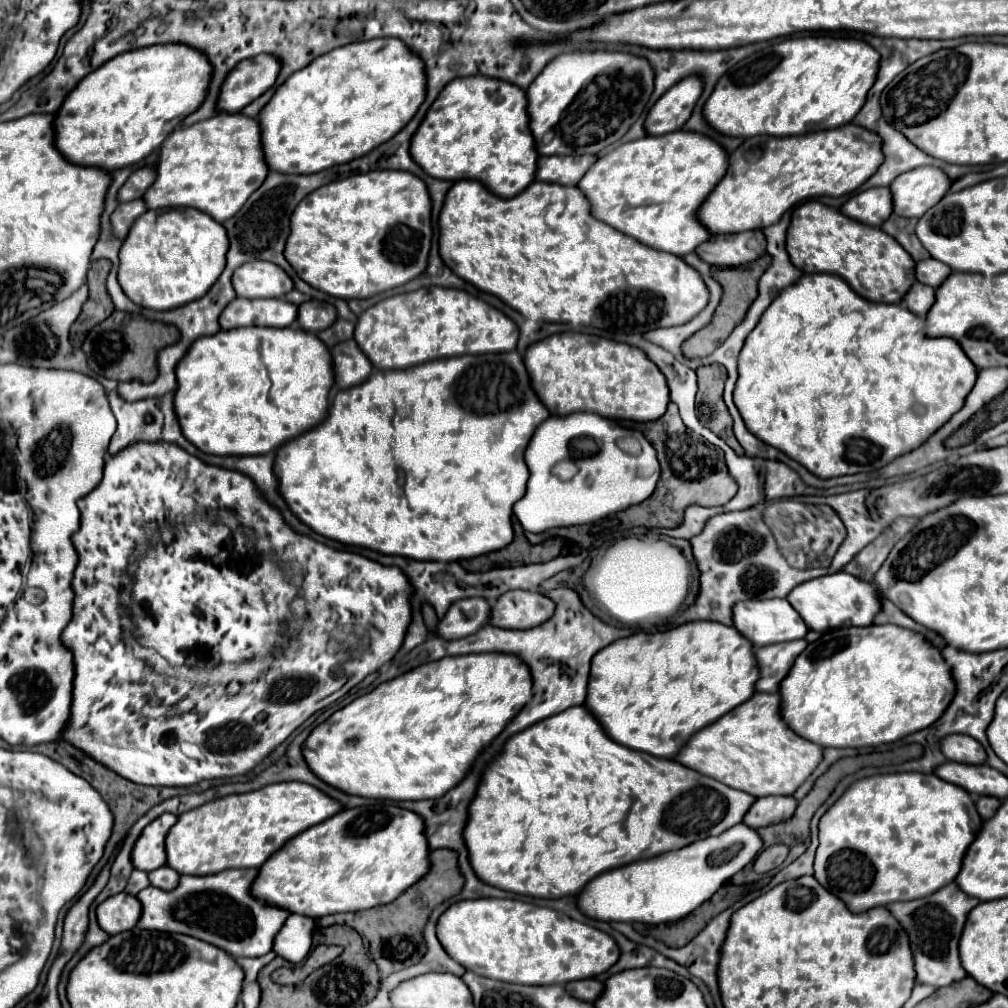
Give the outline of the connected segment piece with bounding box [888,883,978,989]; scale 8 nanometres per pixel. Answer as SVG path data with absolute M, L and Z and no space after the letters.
M948 883L942 889L934 891L928 897L906 901L906 903L890 903L888 909L898 919L898 923L906 929L912 957L914 957L914 969L916 977L922 983L938 987L952 985L966 977L966 971L960 965L958 959L958 939L962 935L962 927L966 923L966 915L970 909L978 905L978 899L962 893L956 883Z

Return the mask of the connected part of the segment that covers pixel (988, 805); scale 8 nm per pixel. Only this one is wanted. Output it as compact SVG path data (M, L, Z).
M982 795L976 801L976 809L978 809L978 813L980 813L982 819L990 819L1000 805L1002 805L1002 801L998 797L986 797L986 795Z

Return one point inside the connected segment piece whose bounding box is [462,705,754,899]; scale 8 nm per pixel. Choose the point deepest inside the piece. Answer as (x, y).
(562, 802)

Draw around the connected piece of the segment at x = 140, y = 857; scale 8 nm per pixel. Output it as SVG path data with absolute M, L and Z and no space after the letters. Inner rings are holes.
M166 813L144 827L144 831L140 833L140 837L136 839L134 849L132 849L132 861L134 861L136 869L152 871L166 863L164 837L166 837L168 829L176 823L176 819L178 819L176 815Z

